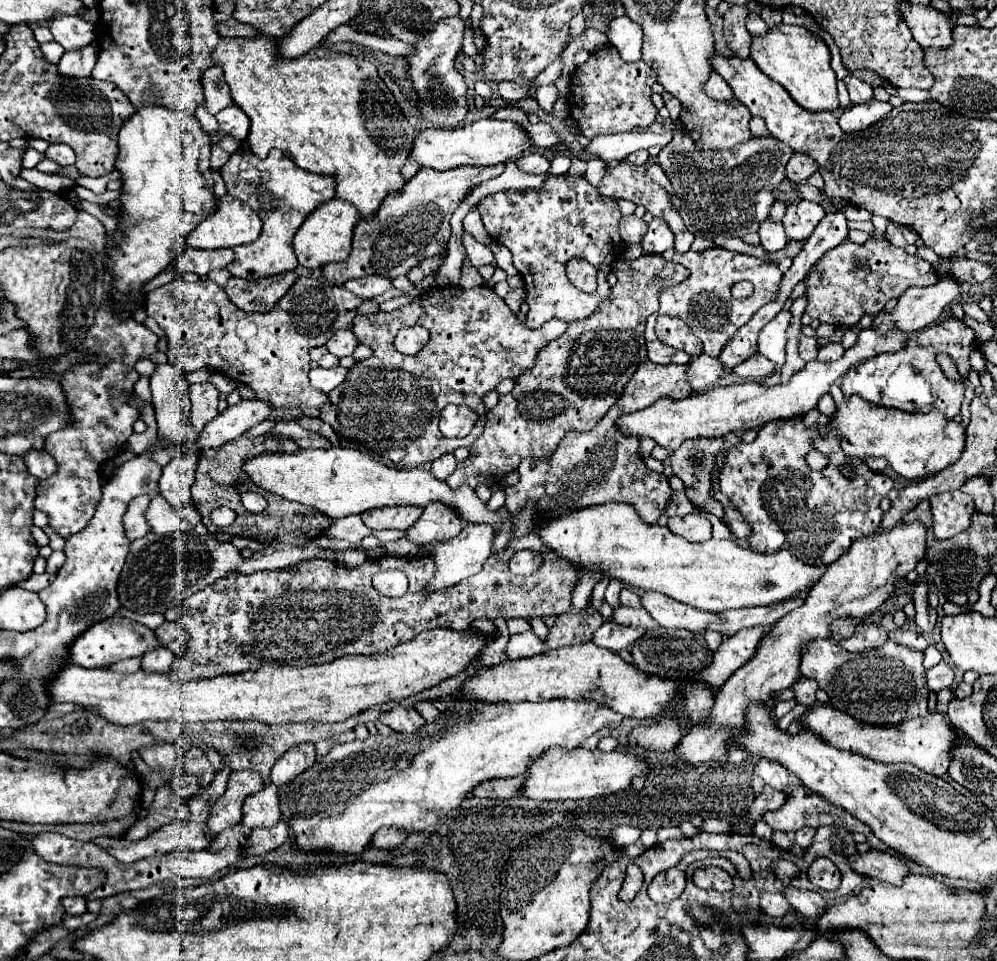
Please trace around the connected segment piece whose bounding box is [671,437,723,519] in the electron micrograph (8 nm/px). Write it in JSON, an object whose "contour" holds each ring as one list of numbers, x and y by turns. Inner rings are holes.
{"contour":[[689,439,671,453,671,469,683,481,691,503,723,517,723,505,711,497,711,469,723,439]]}

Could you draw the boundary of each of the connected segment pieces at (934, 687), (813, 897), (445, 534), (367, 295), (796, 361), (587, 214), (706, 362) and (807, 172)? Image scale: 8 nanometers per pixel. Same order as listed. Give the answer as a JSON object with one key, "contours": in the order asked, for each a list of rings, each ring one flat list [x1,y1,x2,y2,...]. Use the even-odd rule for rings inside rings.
{"contours":[[[941,661,939,665,935,665,933,669,927,671,927,685,931,691,941,691,941,689,951,687,953,679,955,679,953,669,945,661]],[[783,883,785,891,783,895,787,897,787,901,795,907,797,913,801,913,805,919,817,919,819,915,825,913,827,909,827,899,815,891,807,891,807,889,793,889,789,883]],[[429,503,429,507,425,507,423,515,419,517,419,521,409,529,407,537,417,545,429,545,431,541,453,539,463,527,465,525,461,517,449,505]],[[375,273,375,275,361,277,361,279,349,279,347,283,343,283,343,287,361,299,371,299,375,295,383,295,385,291,389,291,393,287,393,283,389,277]],[[797,339,787,341,787,363,781,369,781,383,785,383,785,379,789,379,789,375,793,375,801,367,805,367,805,361,797,355,797,345,799,345]],[[549,175,547,185,527,191,499,191,487,195,479,203,479,213,487,233,503,243,513,253,513,265,519,269,527,291,527,321,529,329,539,329,545,321,561,319,565,323,587,319,599,311,599,305,611,297,607,283,609,275,609,243,611,243,611,271,613,263,625,251,619,235,621,211,617,199,601,195,585,177],[571,257,583,257,599,271,599,287,595,293,579,291,565,275,565,263]],[[701,353,701,355,697,355,697,357,691,357,689,367,687,367,687,381,689,381,689,385,691,385,693,391,707,391,709,387,713,387,713,385,717,383,717,379,725,377,727,373,731,373,731,371,723,369,723,365,719,363,719,359,713,359,713,357]],[[795,153,787,163,787,177,793,183,801,183,809,179,815,171,817,171,817,163,805,153]]]}

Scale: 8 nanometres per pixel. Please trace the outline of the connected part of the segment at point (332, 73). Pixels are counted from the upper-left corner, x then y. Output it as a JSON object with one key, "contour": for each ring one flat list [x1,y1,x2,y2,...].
{"contour":[[257,35,253,39,247,39,247,37,223,37,221,43,215,47,213,51,213,63,219,65,225,73,225,81,227,85,231,87,231,97,235,101,237,107,243,109,243,113,251,119,251,129,249,129,249,149,253,155,257,157,267,157,267,153,271,149,281,149,285,155,289,155,301,169,307,169,311,173,325,173,325,175,335,175,337,177,337,193,335,197,341,197,353,205,357,205,357,211,363,219,371,219,375,215,375,211,379,209,379,205,383,203,385,195,389,191,395,191,395,189,401,189,405,179,403,175,399,173,401,165,407,161,407,155,413,147,413,139,415,139,415,129,409,125,409,121,405,119,403,111,399,109,393,93,387,89,387,85,383,83,383,79,379,77,377,73,377,67,367,61,365,57,355,57,355,55,349,55,349,53,335,53,335,51,327,51,323,49,321,45,313,47,311,51,307,51,305,55,301,57,285,57,281,55,279,51,279,45,281,45,281,39,283,37,269,37,269,35]]}

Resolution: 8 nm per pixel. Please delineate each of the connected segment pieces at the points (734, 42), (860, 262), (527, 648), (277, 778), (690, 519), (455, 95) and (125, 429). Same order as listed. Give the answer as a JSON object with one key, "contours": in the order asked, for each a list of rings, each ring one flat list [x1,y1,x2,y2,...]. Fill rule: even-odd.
{"contours":[[[731,5,729,11,723,15,725,41,733,51,733,55,739,59,749,57,749,43,751,43,751,35,745,29,745,15,747,11,743,5]],[[849,239,841,245,837,245,833,251,827,251,815,265,813,271,809,271,807,275,807,313,811,315,811,319,819,321,819,323,831,323,835,327,841,325,857,325,859,319,865,313,879,313,883,309,883,305,893,299,893,297,901,297,909,287,929,287,933,283,937,283,937,273,933,271,931,263,923,261,917,255,911,255,907,251,901,251,899,247,891,245,889,241,875,241,869,239,863,245,855,245]],[[533,631,521,633,521,635,511,635,505,655,507,659,523,659,523,657,531,657,537,653,545,651,545,643,537,639,537,635]],[[313,743,293,745,273,765,271,783,275,783,275,785,289,783,289,779,295,779,301,771,305,771,305,767,311,767,313,761,315,761,315,745]],[[689,513,685,517,673,517,669,519,667,527,675,535,681,535,683,539,689,541,707,541,711,537,711,523,697,513]],[[445,17,435,23,433,31,415,45,415,53,407,57,409,75,419,95,419,107,425,119,433,121,435,127,453,129,467,115,467,85,463,75,455,69,455,55,461,49,465,35,465,21,461,17]],[[113,305,99,309,95,323,81,345,81,349,95,353,99,361,73,367,73,371,61,377,75,425,49,435,47,451,57,459,57,473,51,479,37,483,35,497,35,509,47,513,49,525,61,537,81,531,95,515,95,507,101,499,101,463,111,459,127,443,133,433,133,423,139,419,139,411,121,399,121,391,133,391,133,385,139,379,133,369,137,359,157,351,159,337,153,331,133,317,117,319,119,315,115,313,117,309]]]}

